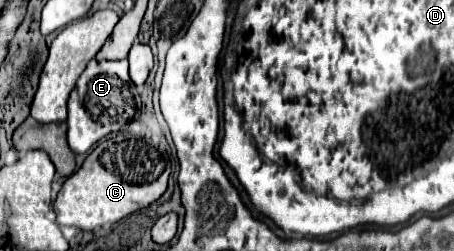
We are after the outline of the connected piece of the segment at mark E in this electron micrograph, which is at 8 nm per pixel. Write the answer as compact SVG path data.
M89 61L69 97L67 139L75 153L87 153L91 145L109 133L119 131L135 115L135 85L129 77L127 61Z

